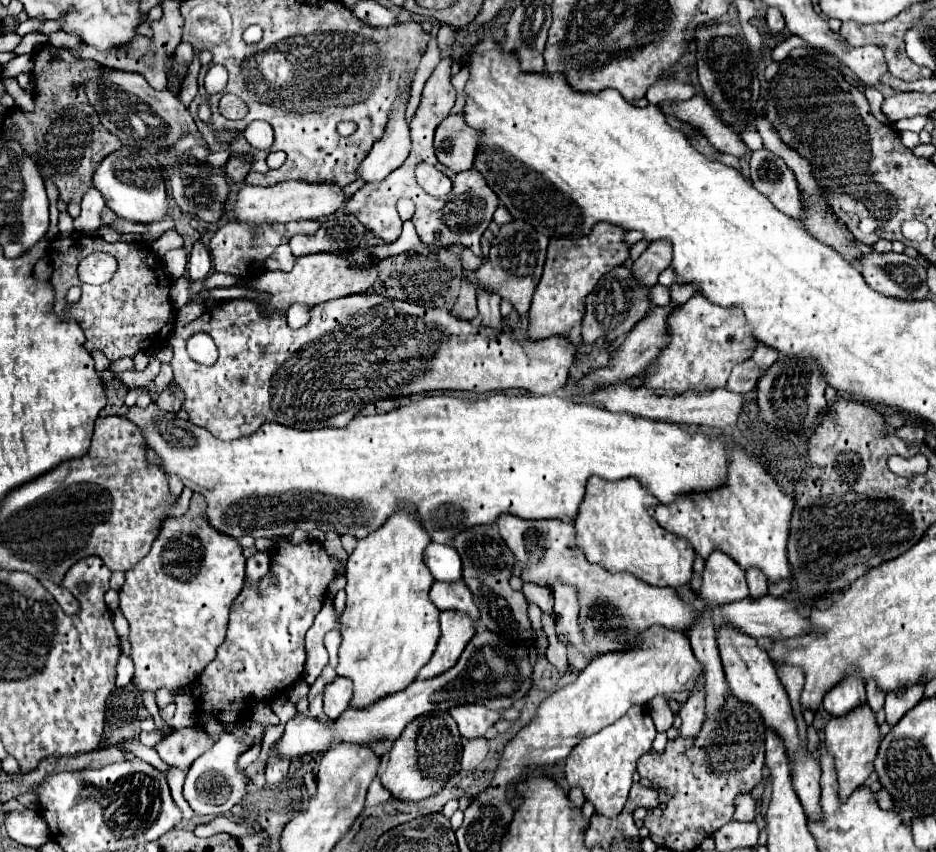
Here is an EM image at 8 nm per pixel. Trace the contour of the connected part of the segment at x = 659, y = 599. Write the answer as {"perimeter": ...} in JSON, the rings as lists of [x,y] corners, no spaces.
{"perimeter":[[[500,515],[496,519],[502,539],[514,553],[518,563],[528,565],[522,571],[522,581],[536,585],[552,585],[556,579],[570,583],[578,589],[580,597],[580,625],[586,635],[586,643],[602,651],[616,651],[632,645],[634,637],[652,625],[662,625],[668,629],[686,631],[696,619],[694,607],[686,605],[674,589],[652,587],[644,581],[636,579],[630,573],[610,573],[600,565],[592,565],[586,561],[584,551],[576,547],[576,531],[572,521],[556,521],[556,519],[518,519],[516,515]]]}

